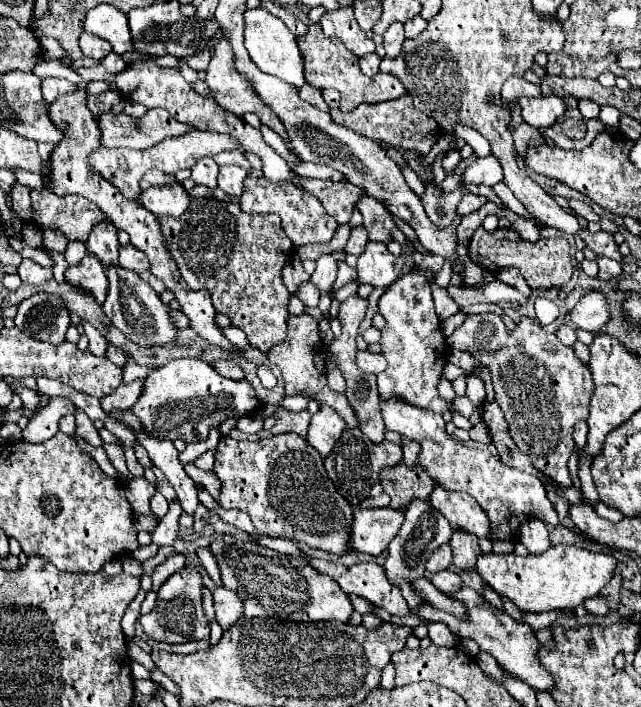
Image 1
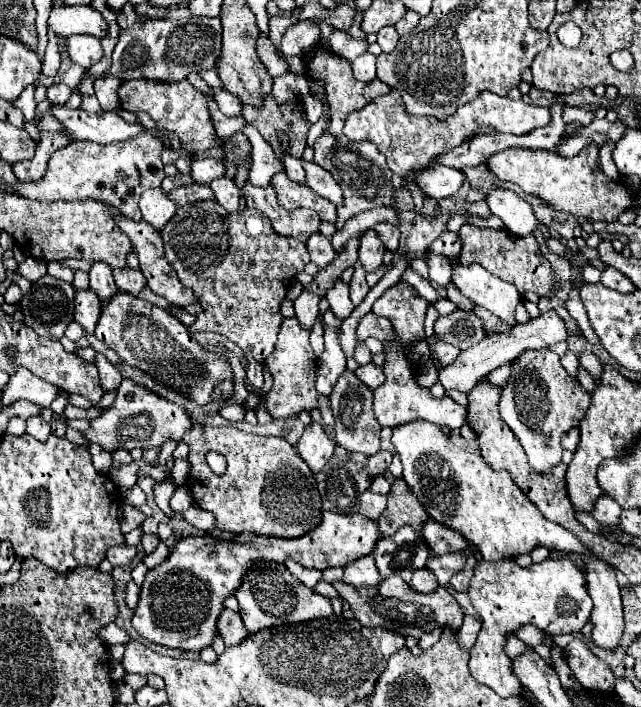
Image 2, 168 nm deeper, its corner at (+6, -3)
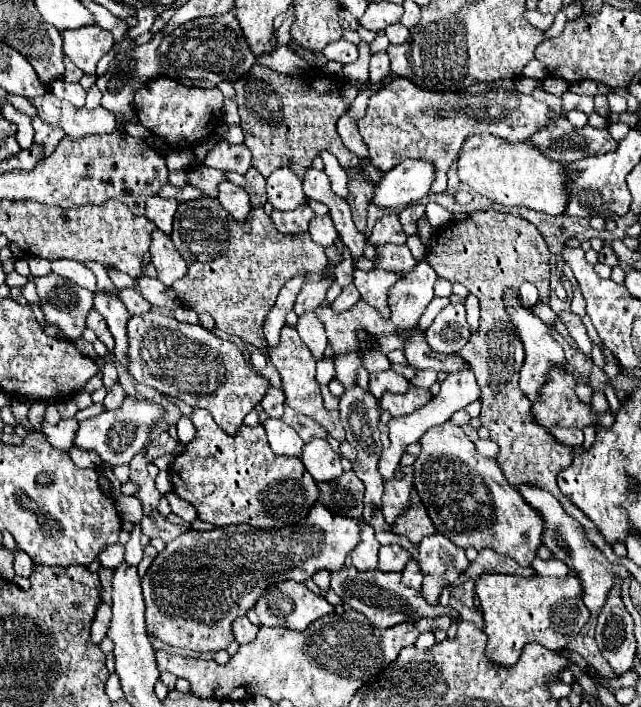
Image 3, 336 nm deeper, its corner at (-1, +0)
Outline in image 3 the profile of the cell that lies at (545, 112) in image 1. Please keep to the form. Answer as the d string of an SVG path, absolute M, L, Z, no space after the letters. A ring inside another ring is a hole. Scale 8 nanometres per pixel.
M396 77L382 91L378 91L378 93L374 93L374 97L370 97L366 115L358 121L358 131L364 139L364 143L368 145L370 159L382 171L390 171L394 165L398 165L400 161L410 159L410 157L412 159L430 159L430 161L434 161L434 165L438 165L438 181L434 183L432 193L444 193L446 191L446 171L460 157L464 141L470 135L490 133L490 135L502 137L506 141L522 143L522 141L528 141L530 135L534 135L536 131L544 129L548 123L550 123L550 107L546 103L536 101L530 95L522 95L520 91L516 91L514 81L510 81L510 79L472 85L470 89L466 89L466 93L460 95L460 93L424 91L424 89L418 89L410 81L406 81L402 77Z

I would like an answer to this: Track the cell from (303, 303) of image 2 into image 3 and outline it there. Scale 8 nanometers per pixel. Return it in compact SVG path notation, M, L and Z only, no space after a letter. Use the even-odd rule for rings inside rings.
M306 311L296 325L298 335L302 337L302 341L308 345L308 349L312 351L312 355L316 359L322 359L324 349L328 345L326 339L326 331L324 331L324 323L318 319L318 315L314 311Z

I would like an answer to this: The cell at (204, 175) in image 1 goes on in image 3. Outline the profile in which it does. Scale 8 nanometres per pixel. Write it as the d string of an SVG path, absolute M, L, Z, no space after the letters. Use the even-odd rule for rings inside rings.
M228 141L216 143L214 149L208 151L204 167L218 171L236 171L244 175L250 167L250 151L246 149L246 145L232 145Z

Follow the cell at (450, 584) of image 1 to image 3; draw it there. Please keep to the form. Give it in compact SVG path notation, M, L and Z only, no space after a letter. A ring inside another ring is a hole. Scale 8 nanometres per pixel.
M410 559L406 569L402 571L402 583L416 589L416 591L422 589L422 571L420 571L420 565L414 559Z

